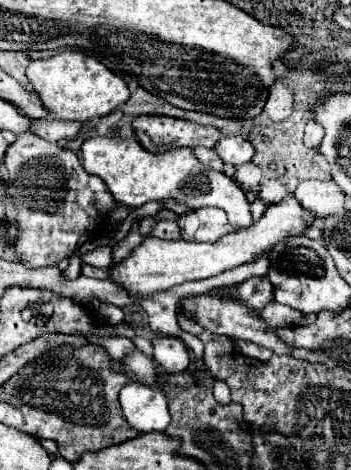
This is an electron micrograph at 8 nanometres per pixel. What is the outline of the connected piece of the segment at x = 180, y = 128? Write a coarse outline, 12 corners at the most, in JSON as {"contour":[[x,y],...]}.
{"contour":[[165,115],[131,123],[151,153],[171,147],[213,147],[215,127]]}

